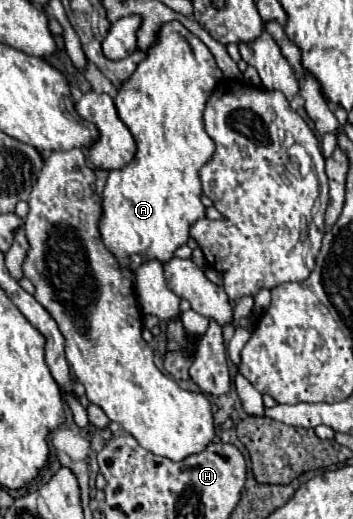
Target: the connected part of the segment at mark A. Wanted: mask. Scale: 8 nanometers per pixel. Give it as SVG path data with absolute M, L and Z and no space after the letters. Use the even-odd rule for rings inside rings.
M163 23L155 37L157 43L147 49L147 57L137 65L133 75L117 89L117 115L131 131L137 143L137 153L127 167L119 171L109 171L103 189L103 217L99 221L103 243L131 271L135 271L135 267L147 259L169 261L175 249L187 243L189 227L197 219L205 217L205 207L201 203L199 169L211 159L215 143L203 129L203 111L207 99L211 97L211 91L223 79L223 73L217 67L207 45L183 23Z

